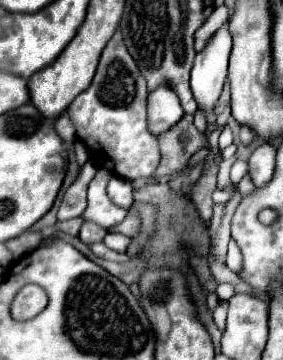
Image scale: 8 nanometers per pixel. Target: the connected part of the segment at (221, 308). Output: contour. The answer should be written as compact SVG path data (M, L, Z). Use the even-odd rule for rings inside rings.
M222 301L218 303L213 311L213 320L222 332L225 330L228 306L228 301Z

